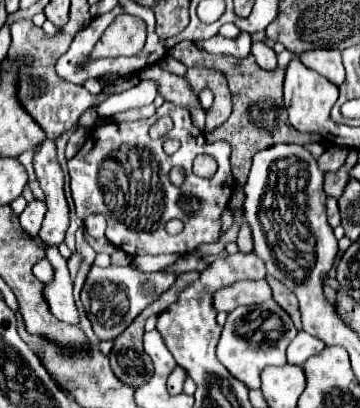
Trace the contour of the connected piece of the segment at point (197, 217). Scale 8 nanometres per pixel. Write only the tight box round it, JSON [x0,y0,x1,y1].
[68,102,234,254]

